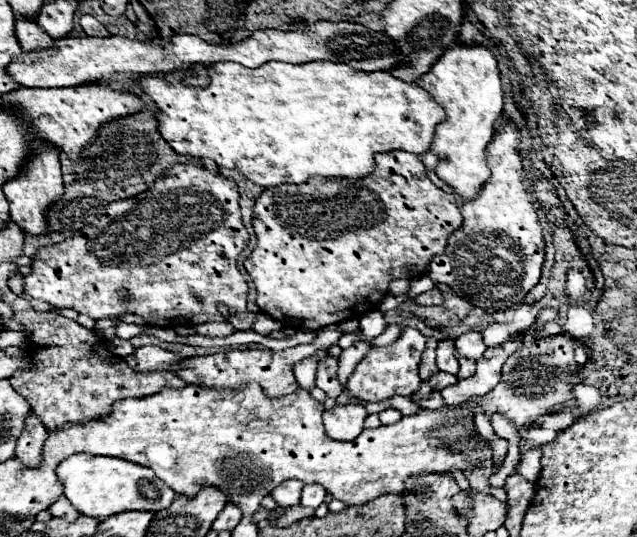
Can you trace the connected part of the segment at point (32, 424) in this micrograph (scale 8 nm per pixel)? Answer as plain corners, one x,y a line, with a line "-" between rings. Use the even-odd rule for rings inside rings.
28,415
24,431
18,437
16,459
20,459
22,465
28,469
36,469
42,461
42,447
44,447
46,437
48,437
48,433
46,433
44,425
38,421
38,417

